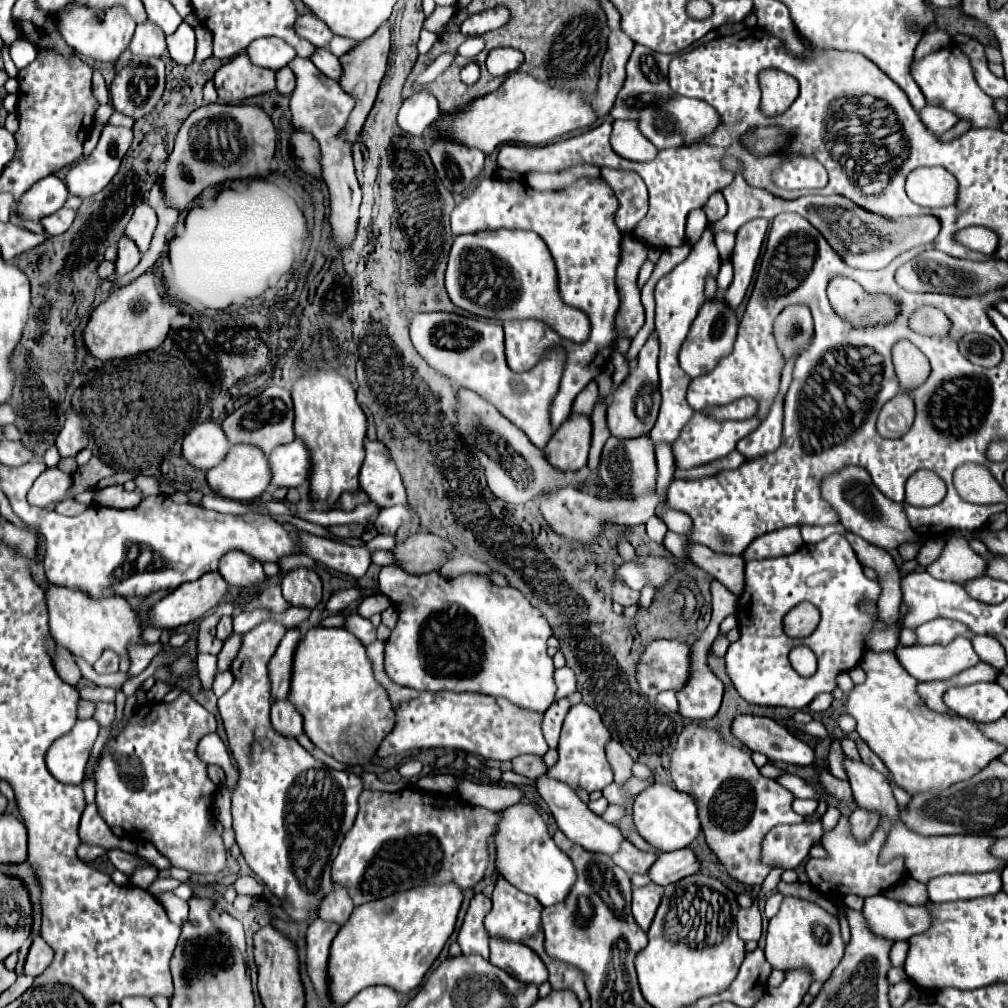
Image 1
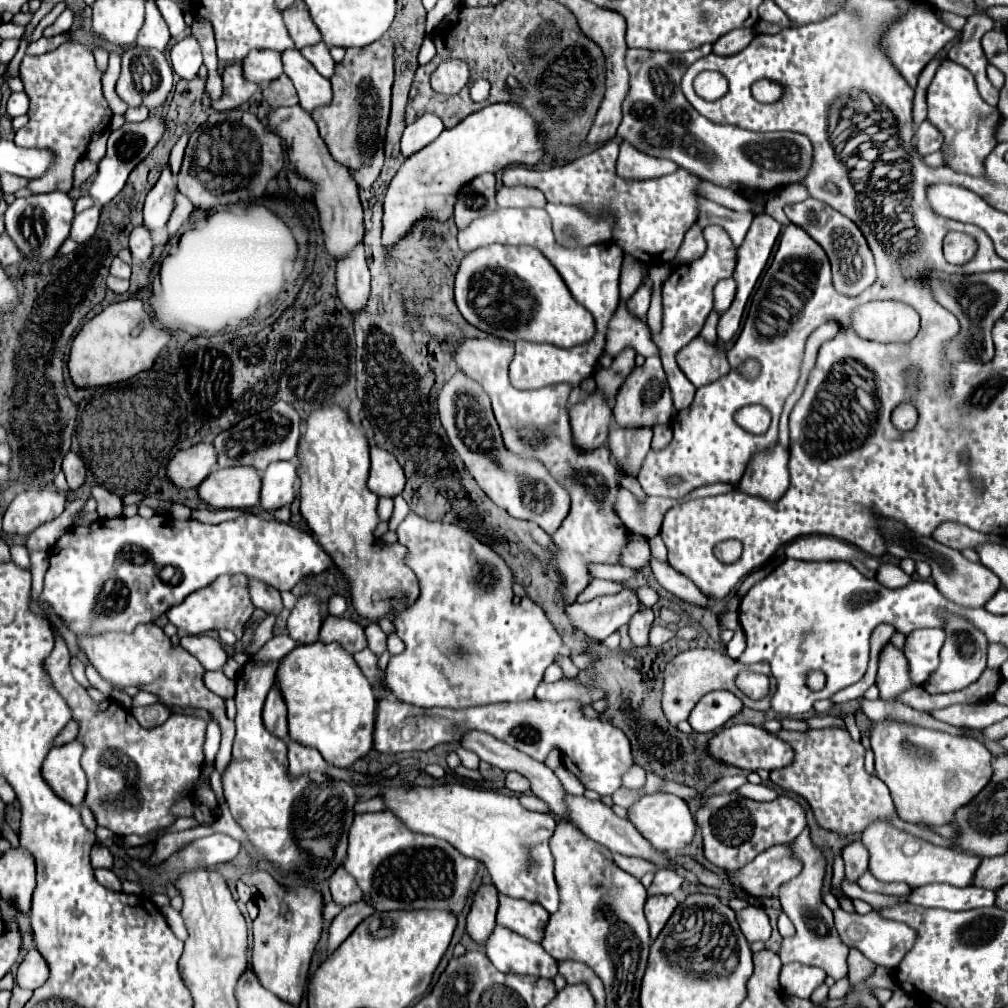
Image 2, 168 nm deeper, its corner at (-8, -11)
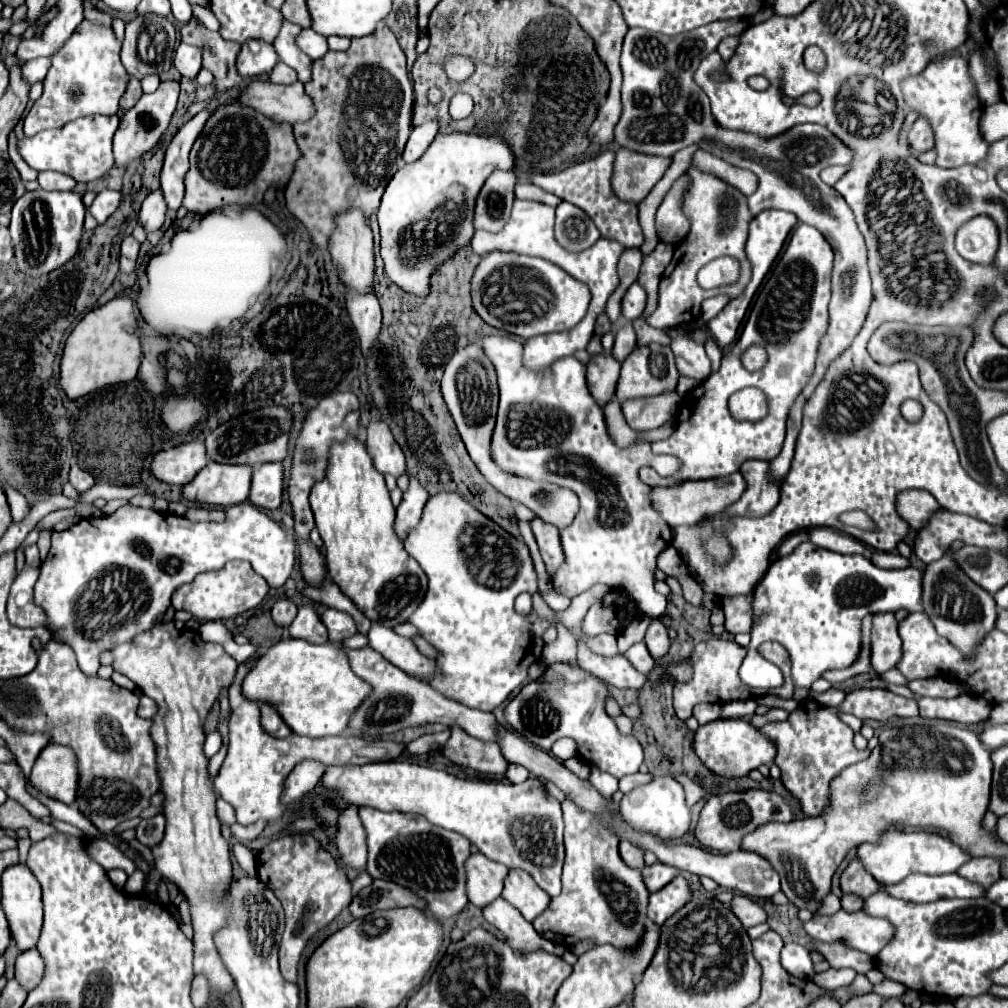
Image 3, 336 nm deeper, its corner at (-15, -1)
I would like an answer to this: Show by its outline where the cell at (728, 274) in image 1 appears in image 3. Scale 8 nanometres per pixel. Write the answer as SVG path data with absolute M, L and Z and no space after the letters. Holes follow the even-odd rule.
M726 296L706 298L706 300L704 300L704 306L702 306L702 320L704 320L704 322L712 320L726 304L728 304L728 298L726 298Z

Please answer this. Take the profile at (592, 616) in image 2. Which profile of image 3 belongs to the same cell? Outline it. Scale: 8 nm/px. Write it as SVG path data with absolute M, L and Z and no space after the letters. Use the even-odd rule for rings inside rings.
M554 588L548 590L548 592L540 592L540 596L542 596L542 600L544 600L552 610L566 610L568 604L570 604L570 598L562 596L562 594L556 592Z

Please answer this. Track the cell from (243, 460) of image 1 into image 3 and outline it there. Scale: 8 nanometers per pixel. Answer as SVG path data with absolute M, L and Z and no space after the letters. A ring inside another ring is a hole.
M208 462L192 482L182 488L184 500L194 500L210 506L234 506L248 500L252 468L246 464L216 464Z

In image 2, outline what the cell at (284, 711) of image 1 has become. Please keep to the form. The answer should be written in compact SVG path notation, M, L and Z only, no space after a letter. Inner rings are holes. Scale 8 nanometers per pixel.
M289 736L285 738L287 742L287 748L289 748L289 772L291 774L303 774L303 772L311 772L311 770L319 770L319 772L325 772L327 768L327 762L323 760L323 756L311 748L311 746L305 746L305 744L299 744L295 740L291 740Z

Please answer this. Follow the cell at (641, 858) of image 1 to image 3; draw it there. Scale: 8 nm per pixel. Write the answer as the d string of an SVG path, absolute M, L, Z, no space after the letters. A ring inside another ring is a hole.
M620 840L620 858L630 868L644 868L644 854L638 846L628 840Z

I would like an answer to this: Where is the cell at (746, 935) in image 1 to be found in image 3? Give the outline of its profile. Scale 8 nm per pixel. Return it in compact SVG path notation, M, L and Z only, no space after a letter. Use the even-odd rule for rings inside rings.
M736 894L732 898L732 902L730 902L730 908L734 910L736 918L740 918L740 922L742 922L744 928L750 928L750 926L766 922L766 912L754 900L750 900L748 896Z

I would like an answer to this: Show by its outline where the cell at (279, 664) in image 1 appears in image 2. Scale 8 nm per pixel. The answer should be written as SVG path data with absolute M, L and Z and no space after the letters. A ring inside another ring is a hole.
M273 684L273 688L267 694L263 708L263 722L265 728L269 728L269 732L275 734L277 738L287 736L287 704L283 700L279 684Z

